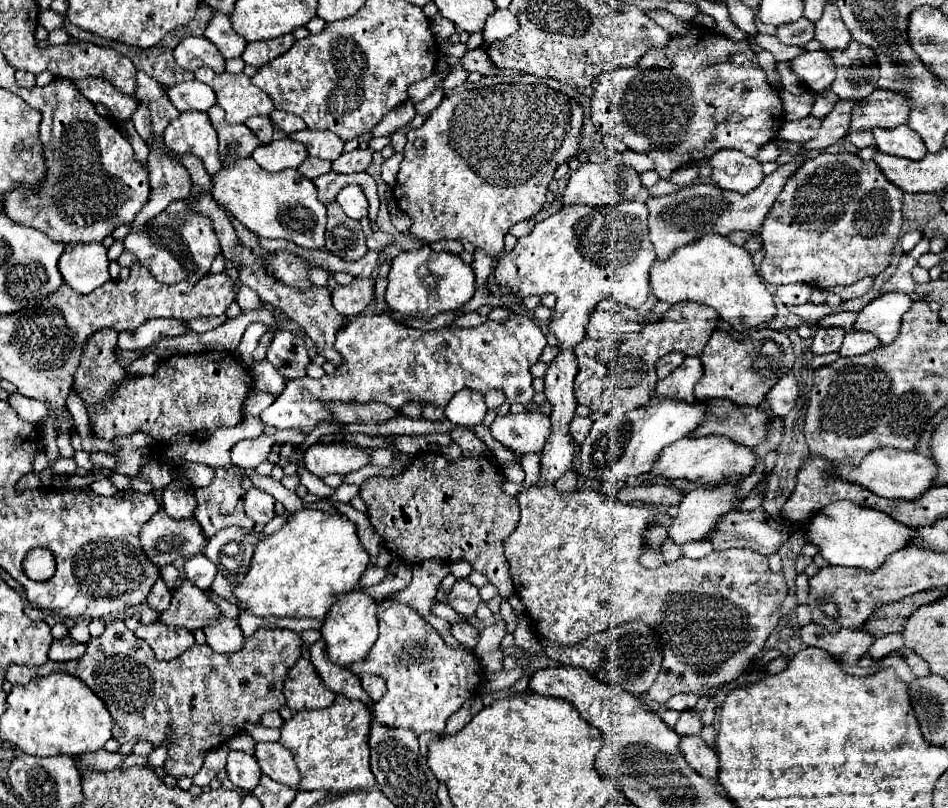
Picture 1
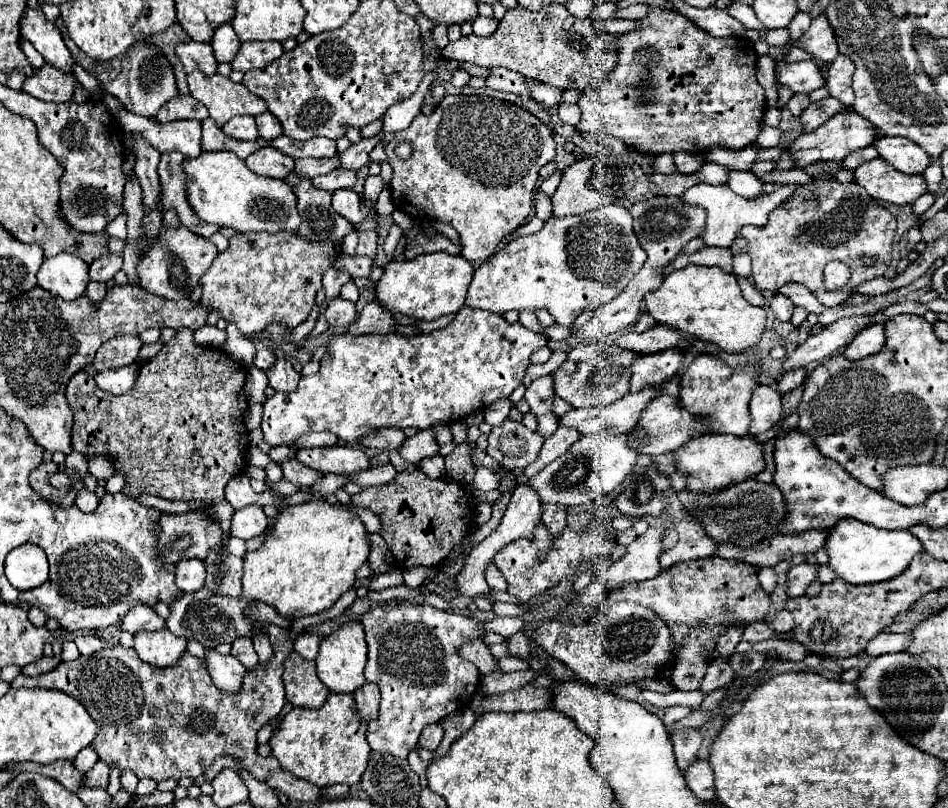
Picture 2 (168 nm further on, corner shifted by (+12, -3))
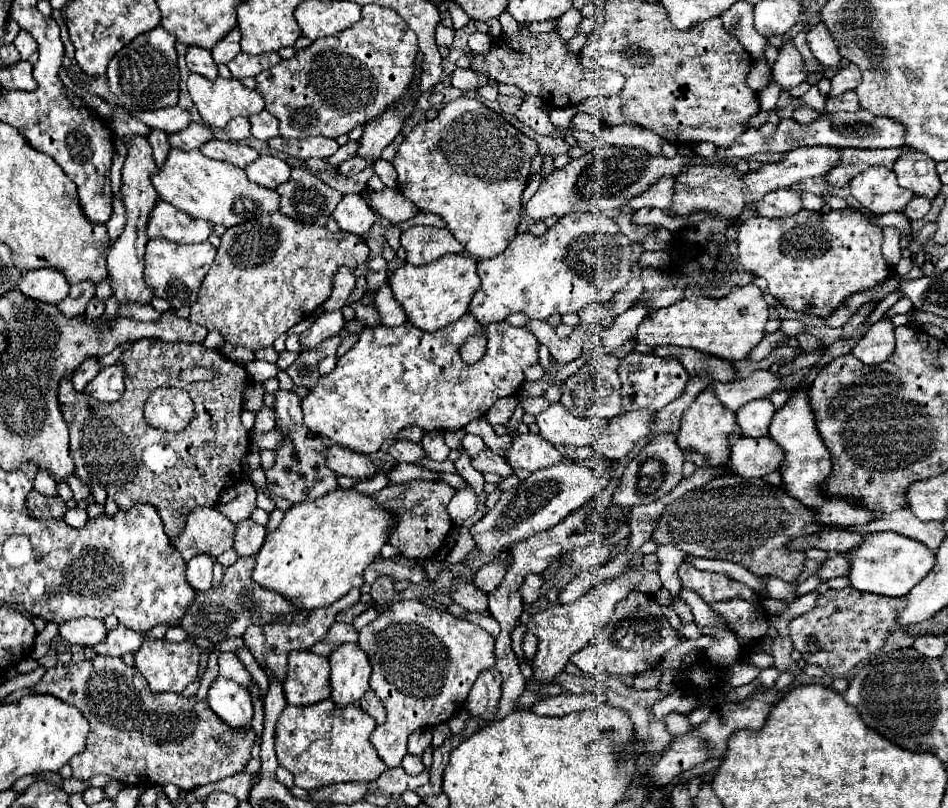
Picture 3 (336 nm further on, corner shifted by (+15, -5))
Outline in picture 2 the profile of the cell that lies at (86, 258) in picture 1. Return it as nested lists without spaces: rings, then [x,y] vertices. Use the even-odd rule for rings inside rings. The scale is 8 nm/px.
[[[60,253],[56,257],[44,259],[38,271],[38,285],[50,291],[52,295],[60,295],[64,301],[74,301],[80,295],[84,295],[84,289],[88,285],[88,263],[84,263],[84,259],[80,259],[78,255],[70,255],[70,253]]]

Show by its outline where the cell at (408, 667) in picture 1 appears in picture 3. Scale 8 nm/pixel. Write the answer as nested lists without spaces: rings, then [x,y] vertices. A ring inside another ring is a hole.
[[[401,599],[383,609],[375,621],[359,631],[359,647],[367,653],[373,667],[371,689],[387,711],[387,721],[373,731],[371,743],[389,767],[401,765],[401,759],[407,755],[407,737],[415,729],[449,721],[463,707],[479,673],[495,667],[495,639],[485,629],[447,615],[443,609],[431,609],[417,599]]]

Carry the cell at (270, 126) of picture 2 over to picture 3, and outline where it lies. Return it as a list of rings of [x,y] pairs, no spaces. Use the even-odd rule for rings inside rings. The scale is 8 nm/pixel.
[[[261,111],[257,115],[251,115],[249,123],[251,123],[251,135],[255,139],[269,141],[279,135],[279,121],[277,121],[277,117],[269,115],[269,111]]]

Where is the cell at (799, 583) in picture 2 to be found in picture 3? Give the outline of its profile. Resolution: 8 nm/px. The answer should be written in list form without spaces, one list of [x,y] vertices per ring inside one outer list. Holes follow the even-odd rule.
[[[841,553],[835,559],[827,559],[823,563],[823,567],[819,569],[817,577],[827,581],[831,577],[839,577],[839,575],[847,575],[847,573],[849,573],[849,557],[845,557],[845,553]]]

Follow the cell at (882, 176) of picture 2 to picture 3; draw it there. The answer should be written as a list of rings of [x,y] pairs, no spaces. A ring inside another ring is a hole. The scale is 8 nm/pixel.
[[[869,167],[849,181],[851,195],[875,215],[903,211],[903,207],[913,199],[909,189],[897,185],[895,173],[885,167]]]

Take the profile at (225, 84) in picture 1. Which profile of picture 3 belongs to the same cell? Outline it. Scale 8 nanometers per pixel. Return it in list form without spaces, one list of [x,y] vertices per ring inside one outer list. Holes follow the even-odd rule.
[[[191,73],[187,79],[187,87],[189,87],[189,95],[191,95],[195,107],[199,109],[199,113],[203,117],[203,123],[207,123],[209,127],[225,127],[225,123],[237,115],[251,117],[251,115],[261,113],[265,109],[265,101],[263,101],[261,93],[257,89],[247,89],[237,79],[217,77],[215,81],[209,81],[201,75]]]

